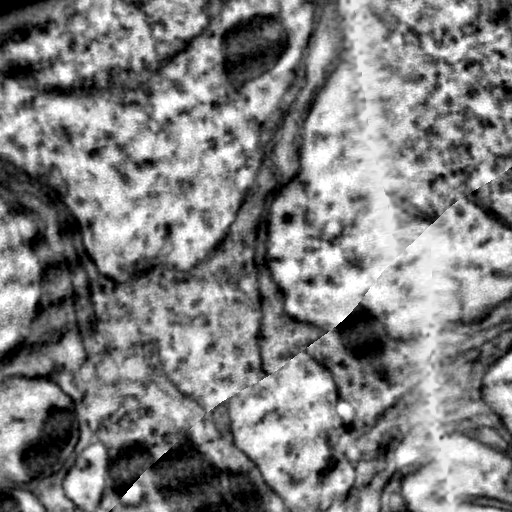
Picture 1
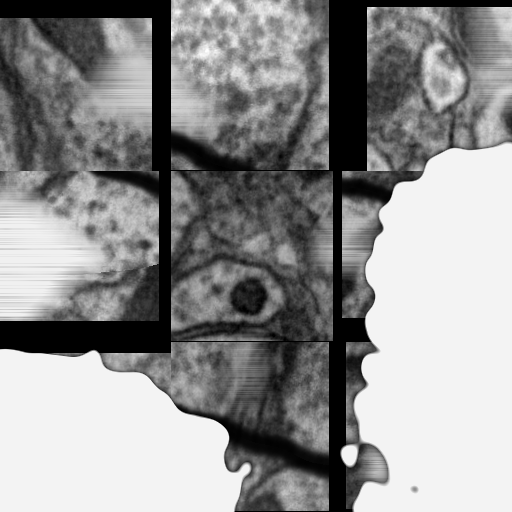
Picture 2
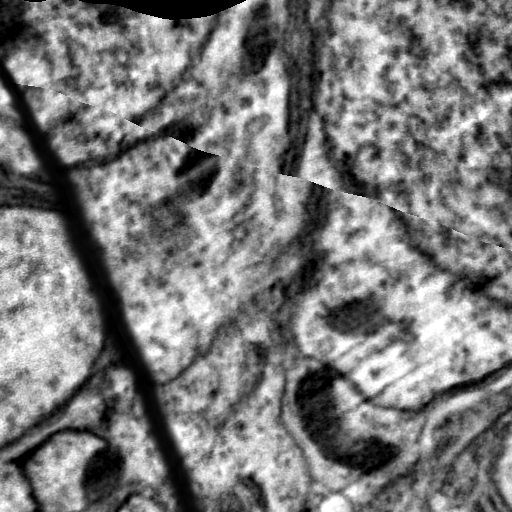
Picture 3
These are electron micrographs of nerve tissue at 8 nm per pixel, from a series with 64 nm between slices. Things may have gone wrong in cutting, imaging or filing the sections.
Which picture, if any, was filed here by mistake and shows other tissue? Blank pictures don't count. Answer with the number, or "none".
none

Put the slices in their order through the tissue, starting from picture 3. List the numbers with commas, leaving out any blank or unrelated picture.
3, 2, 1

